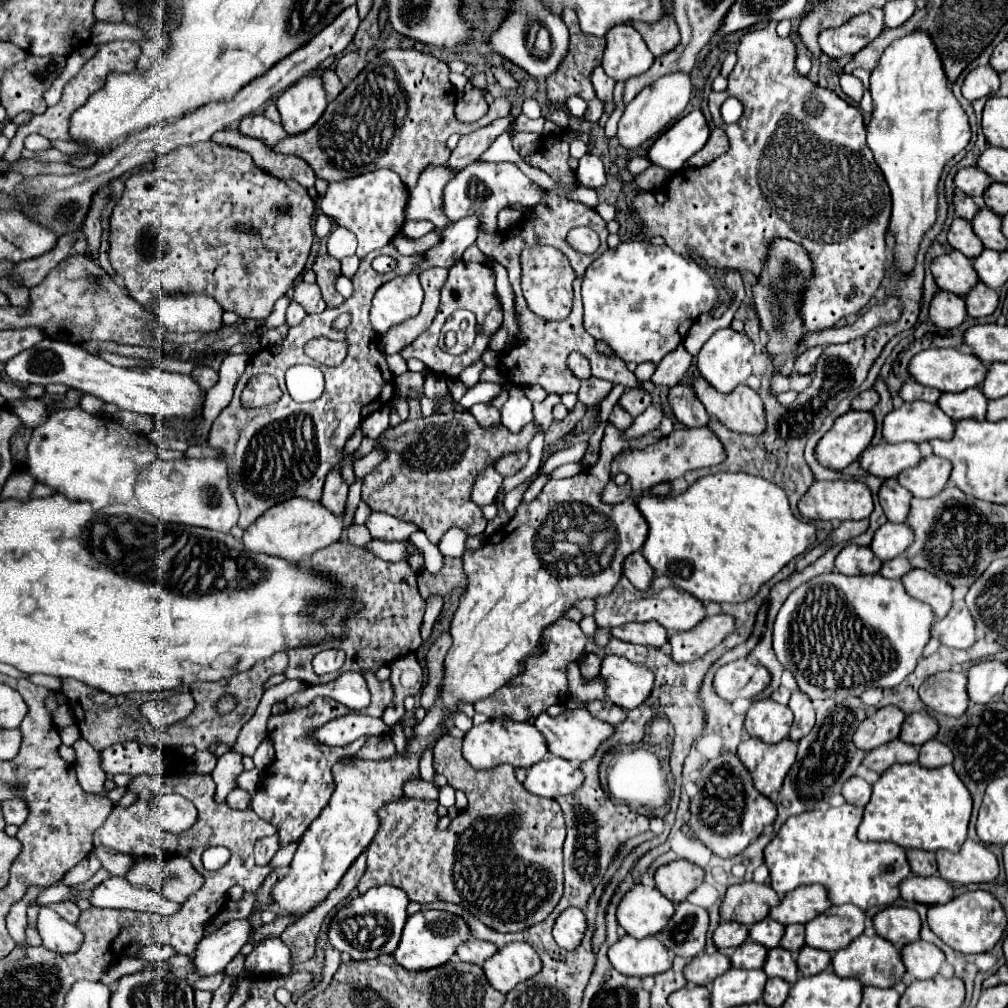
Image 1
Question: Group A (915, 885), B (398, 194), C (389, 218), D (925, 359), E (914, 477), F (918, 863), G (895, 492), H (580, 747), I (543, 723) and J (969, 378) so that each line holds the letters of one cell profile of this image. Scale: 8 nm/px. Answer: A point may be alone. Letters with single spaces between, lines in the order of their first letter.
A
B C
D J
E
F
G
H I

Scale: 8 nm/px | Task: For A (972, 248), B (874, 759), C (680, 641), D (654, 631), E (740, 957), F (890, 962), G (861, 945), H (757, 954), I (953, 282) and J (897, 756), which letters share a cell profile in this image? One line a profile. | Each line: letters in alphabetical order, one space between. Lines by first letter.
A
B J
C
D
E H
F G
I

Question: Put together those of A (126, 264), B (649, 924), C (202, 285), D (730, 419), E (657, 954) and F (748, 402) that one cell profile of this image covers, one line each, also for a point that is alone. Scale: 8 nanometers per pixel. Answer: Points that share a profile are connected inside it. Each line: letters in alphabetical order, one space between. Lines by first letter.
A C
B
D F
E

